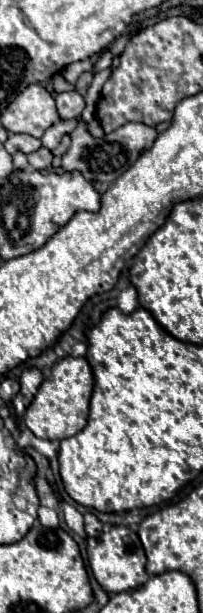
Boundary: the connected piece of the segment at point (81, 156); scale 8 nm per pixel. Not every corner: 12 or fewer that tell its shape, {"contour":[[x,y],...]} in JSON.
{"contour":[[84,120],[62,154],[64,172],[114,182],[158,132],[124,124],[94,138]]}

